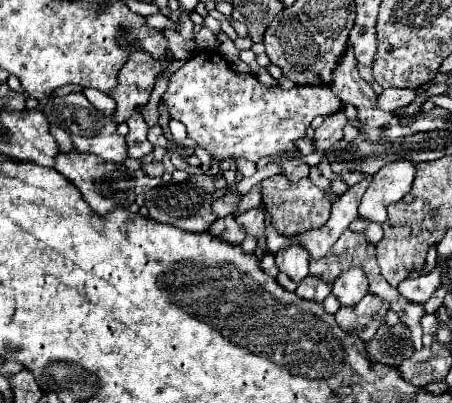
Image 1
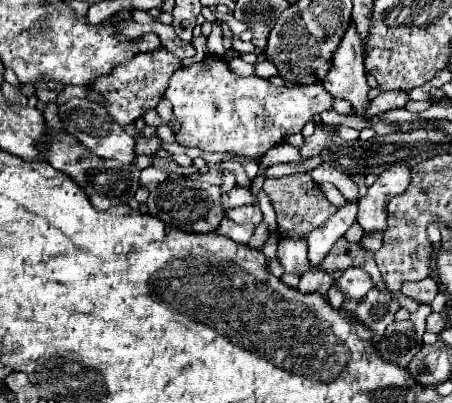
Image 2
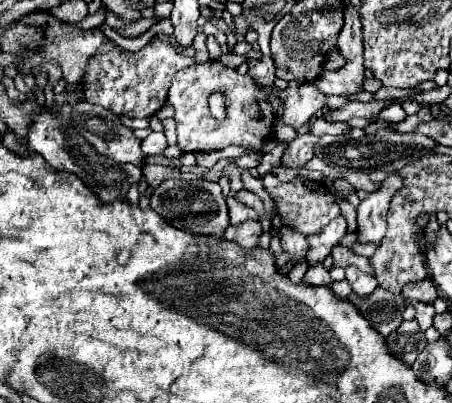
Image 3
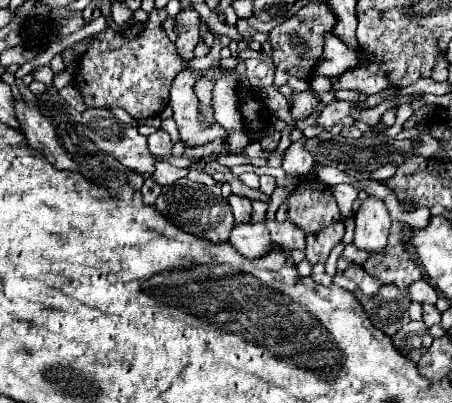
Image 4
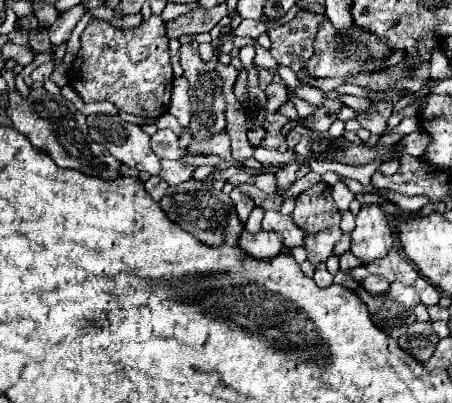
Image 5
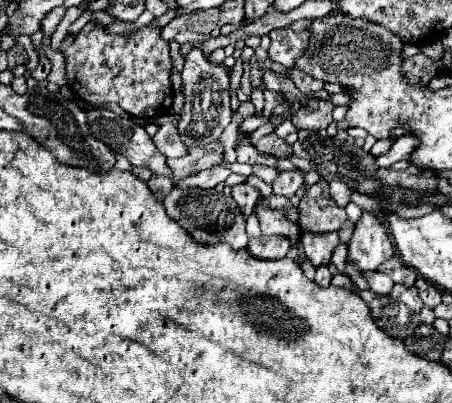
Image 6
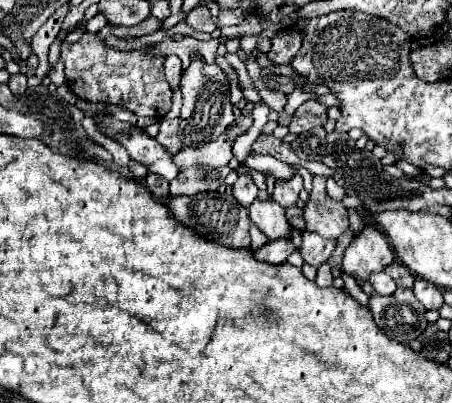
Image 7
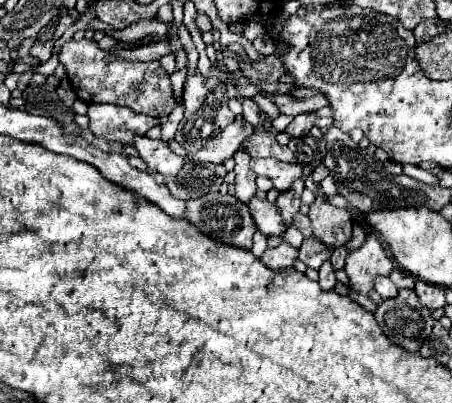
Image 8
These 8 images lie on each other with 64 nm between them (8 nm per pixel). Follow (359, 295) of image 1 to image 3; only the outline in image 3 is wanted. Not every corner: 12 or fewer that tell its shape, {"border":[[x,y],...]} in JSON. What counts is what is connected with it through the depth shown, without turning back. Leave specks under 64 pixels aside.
{"border":[[346,268],[346,280],[360,296],[368,296],[378,288],[372,274]]}

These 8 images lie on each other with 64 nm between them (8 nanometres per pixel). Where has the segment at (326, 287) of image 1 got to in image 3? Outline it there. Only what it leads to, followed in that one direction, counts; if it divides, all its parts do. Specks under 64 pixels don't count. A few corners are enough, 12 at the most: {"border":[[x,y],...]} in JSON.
{"border":[[322,264],[308,268],[304,282],[330,286],[330,272]]}

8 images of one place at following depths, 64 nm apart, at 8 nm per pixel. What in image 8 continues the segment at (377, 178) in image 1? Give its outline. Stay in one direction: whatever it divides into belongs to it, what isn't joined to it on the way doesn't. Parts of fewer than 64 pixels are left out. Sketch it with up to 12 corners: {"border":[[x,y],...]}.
{"border":[[370,232],[346,258],[352,290],[370,294],[394,264]]}

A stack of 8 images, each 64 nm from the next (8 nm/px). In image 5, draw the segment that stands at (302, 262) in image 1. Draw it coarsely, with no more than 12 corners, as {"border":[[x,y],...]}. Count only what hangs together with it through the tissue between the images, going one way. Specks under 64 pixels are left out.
{"border":[[300,228],[280,232],[284,246],[296,248],[304,246],[304,232]]}

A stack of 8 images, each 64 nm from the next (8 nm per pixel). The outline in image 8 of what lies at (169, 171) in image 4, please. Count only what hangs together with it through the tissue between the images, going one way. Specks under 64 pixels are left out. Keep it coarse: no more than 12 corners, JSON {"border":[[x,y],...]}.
{"border":[[244,118],[190,154],[198,162],[222,164],[254,132]]}

